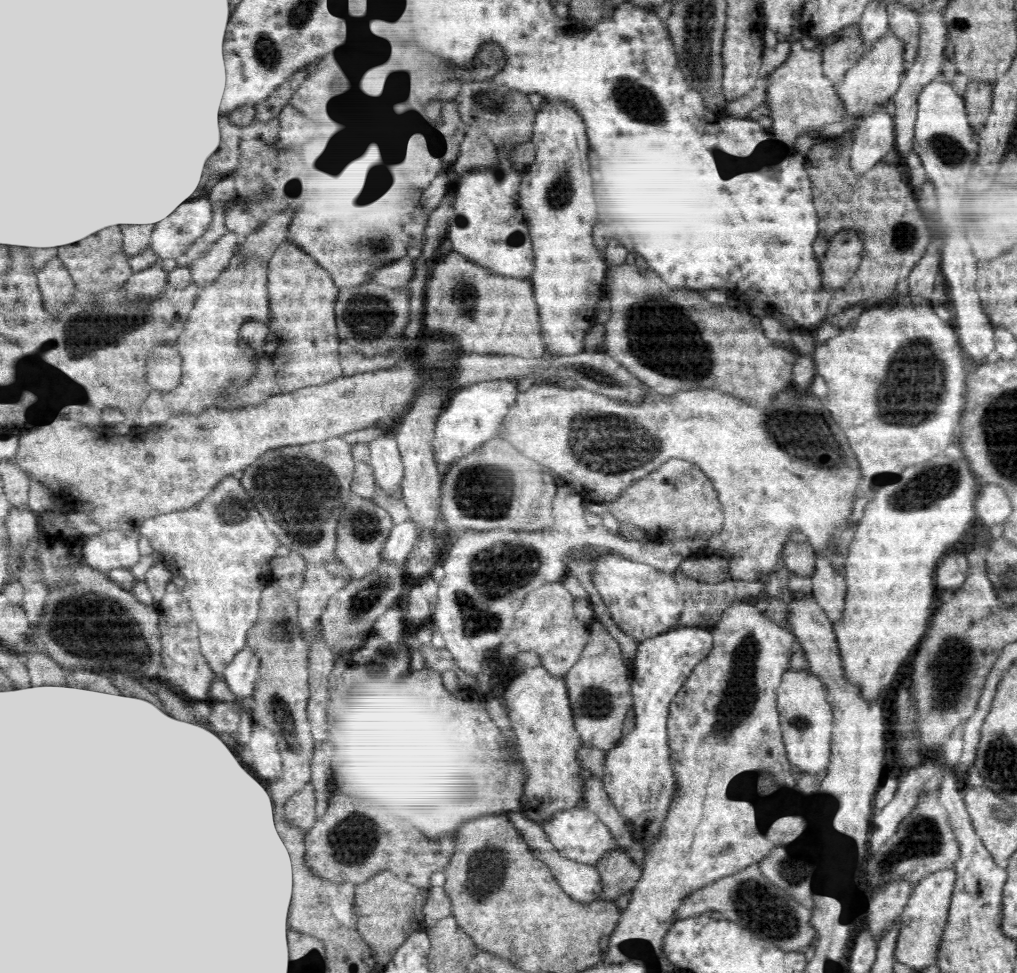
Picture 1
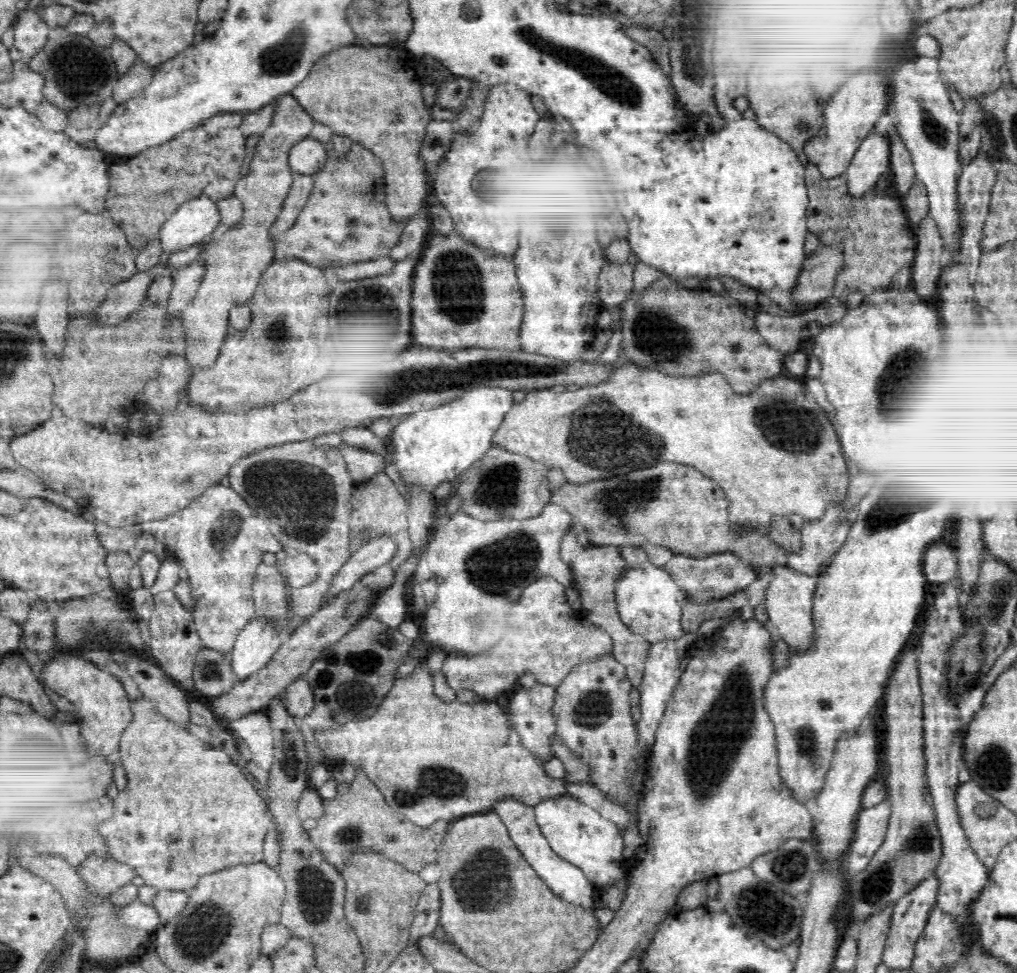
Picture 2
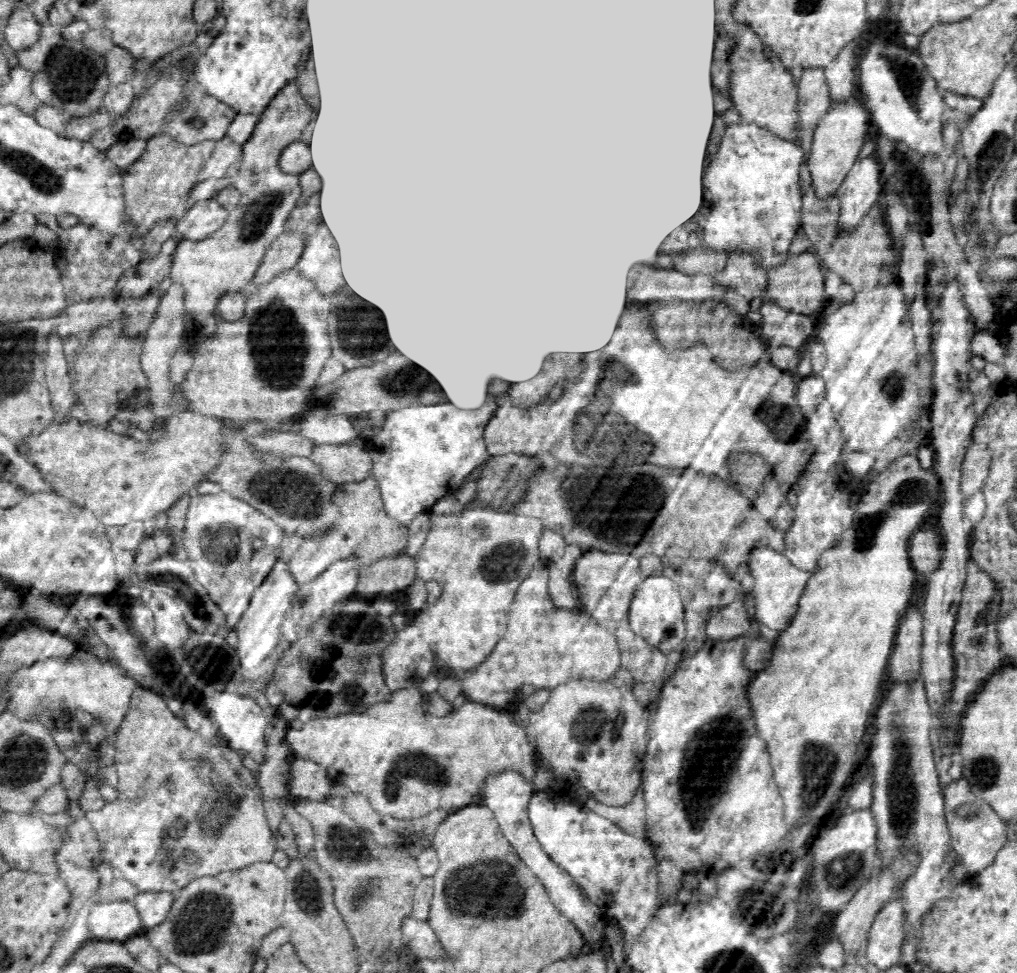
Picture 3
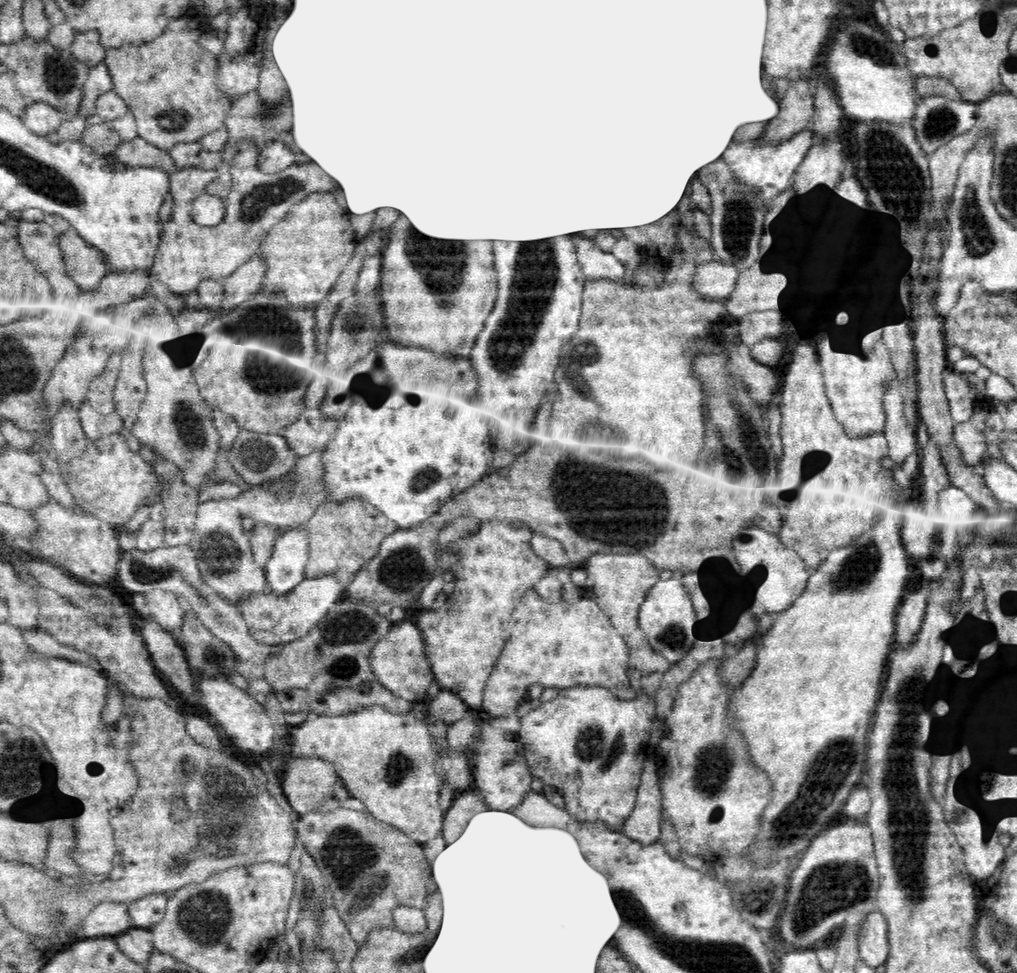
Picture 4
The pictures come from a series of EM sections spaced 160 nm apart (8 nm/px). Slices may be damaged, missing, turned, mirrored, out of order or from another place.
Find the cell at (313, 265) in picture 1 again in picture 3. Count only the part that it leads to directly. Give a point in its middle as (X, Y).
(265, 367)

